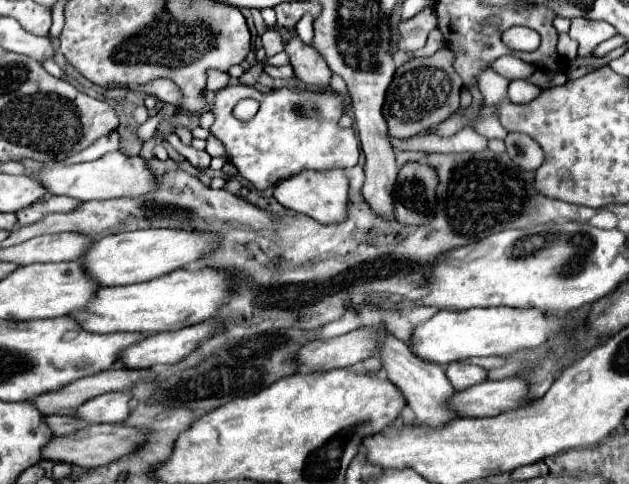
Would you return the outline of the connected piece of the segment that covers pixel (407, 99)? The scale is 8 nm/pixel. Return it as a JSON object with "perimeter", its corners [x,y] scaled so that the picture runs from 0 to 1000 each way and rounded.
{"perimeter":[[[712,97],[696,101],[684,118],[655,118],[642,126],[633,143],[636,171],[626,167],[620,176],[620,200],[610,213],[610,242],[617,250],[617,267],[623,283],[649,287],[680,267],[693,262],[706,246],[731,221],[731,155],[719,138],[719,105]]]}

